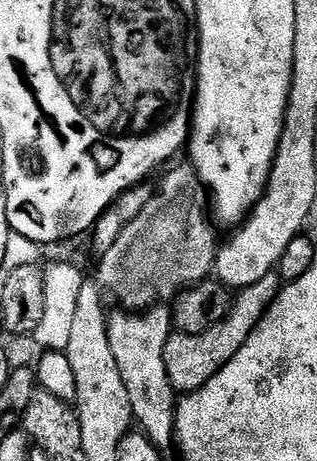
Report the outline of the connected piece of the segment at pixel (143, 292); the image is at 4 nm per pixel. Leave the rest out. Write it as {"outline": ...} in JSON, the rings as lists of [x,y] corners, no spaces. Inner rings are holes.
{"outline":[[[193,164],[178,165],[162,181],[150,202],[124,227],[116,243],[101,254],[98,265],[98,281],[119,301],[126,311],[145,311],[159,303],[170,303],[179,293],[201,285],[215,272],[220,240],[214,234],[215,222],[212,220],[212,202],[206,185]]]}

